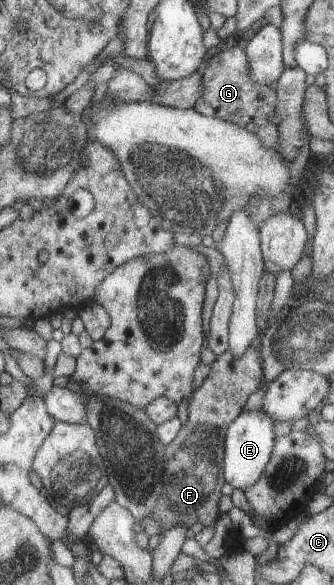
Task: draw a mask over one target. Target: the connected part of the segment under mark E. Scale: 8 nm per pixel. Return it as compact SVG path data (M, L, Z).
M244 410L241 416L230 424L228 432L224 434L222 474L225 482L242 490L256 484L258 479L263 476L265 469L268 468L275 440L274 422L269 415L261 410Z

